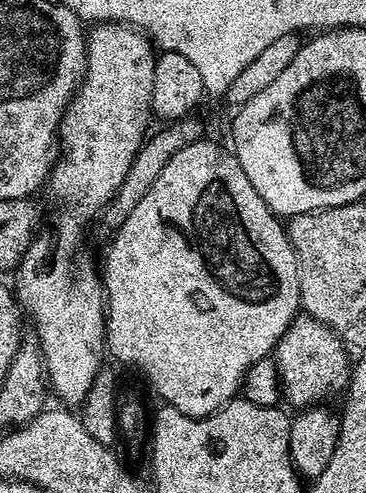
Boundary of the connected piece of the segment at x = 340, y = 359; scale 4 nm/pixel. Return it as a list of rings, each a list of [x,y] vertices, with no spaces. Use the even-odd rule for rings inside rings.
[[[303,313],[297,314],[286,333],[278,341],[274,352],[280,374],[280,390],[285,400],[303,409],[323,404],[331,395],[345,390],[350,380],[349,348],[322,321]]]

